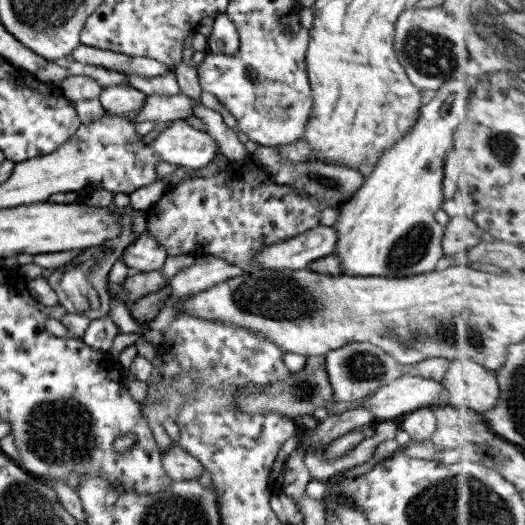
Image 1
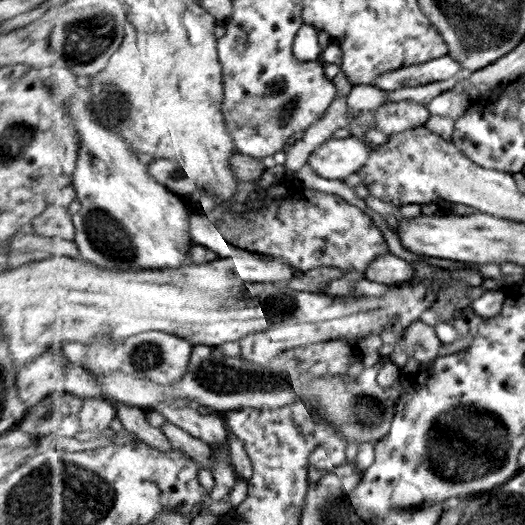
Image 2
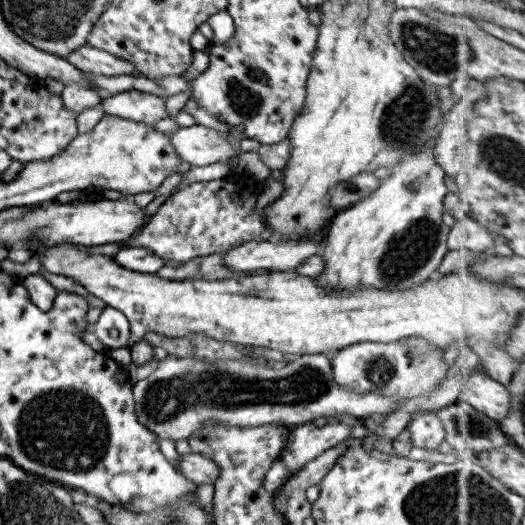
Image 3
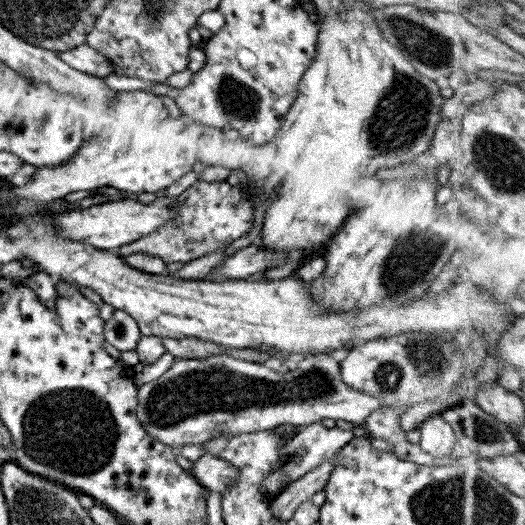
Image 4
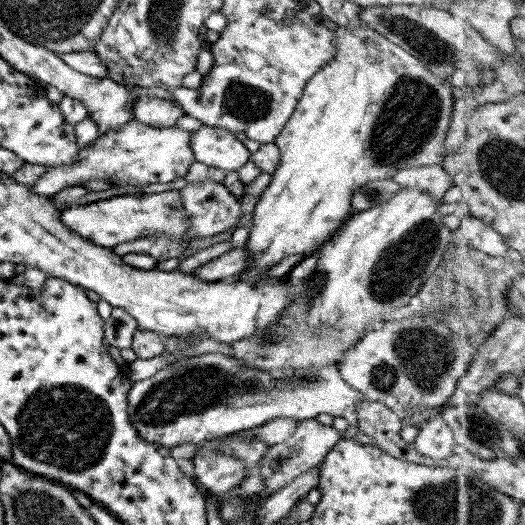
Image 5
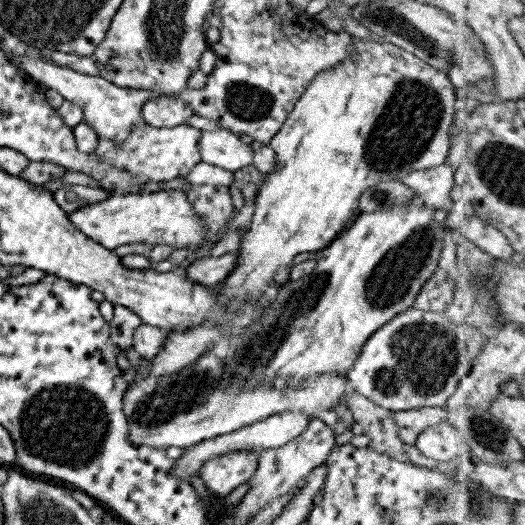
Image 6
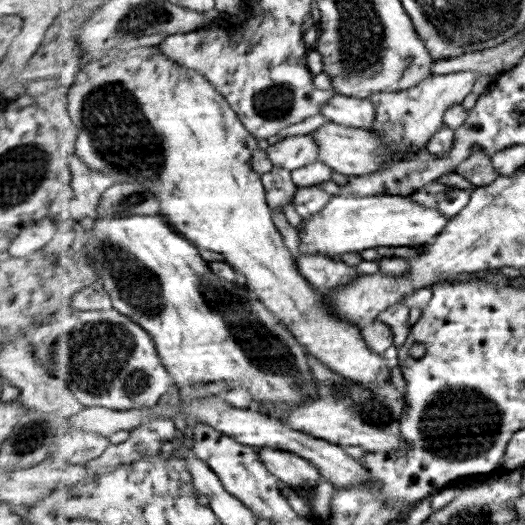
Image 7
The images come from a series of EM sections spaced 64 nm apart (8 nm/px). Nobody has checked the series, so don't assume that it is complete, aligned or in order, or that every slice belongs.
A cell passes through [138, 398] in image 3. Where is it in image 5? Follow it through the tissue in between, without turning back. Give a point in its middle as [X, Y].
[210, 397]

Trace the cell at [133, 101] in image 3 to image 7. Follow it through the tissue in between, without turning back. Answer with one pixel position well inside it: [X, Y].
[350, 111]

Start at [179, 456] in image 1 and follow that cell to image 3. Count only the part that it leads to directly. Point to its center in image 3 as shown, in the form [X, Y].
[201, 470]

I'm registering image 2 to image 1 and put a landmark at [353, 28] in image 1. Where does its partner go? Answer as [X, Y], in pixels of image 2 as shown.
[176, 40]

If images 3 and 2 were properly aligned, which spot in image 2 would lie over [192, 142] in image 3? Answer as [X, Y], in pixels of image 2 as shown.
[337, 154]

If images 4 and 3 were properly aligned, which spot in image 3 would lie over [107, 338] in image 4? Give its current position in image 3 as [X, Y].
[101, 336]

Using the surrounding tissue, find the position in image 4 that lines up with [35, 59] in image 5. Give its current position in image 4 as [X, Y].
[29, 57]

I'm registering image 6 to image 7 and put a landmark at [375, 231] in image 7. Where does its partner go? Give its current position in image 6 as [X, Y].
[149, 231]

